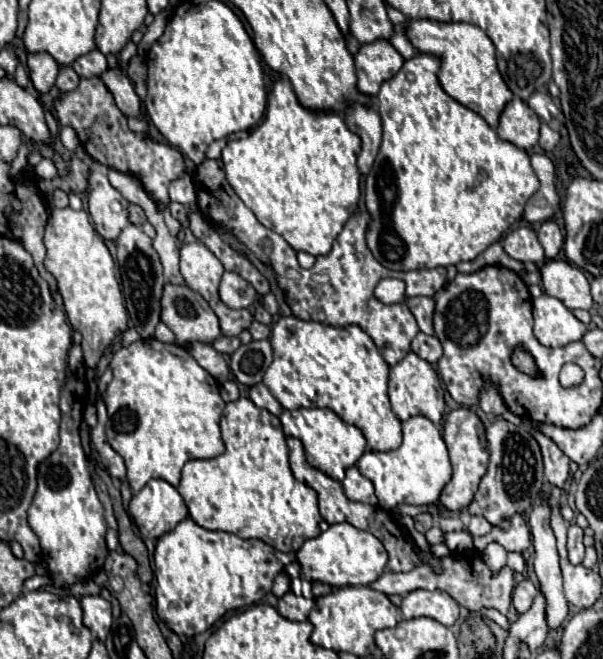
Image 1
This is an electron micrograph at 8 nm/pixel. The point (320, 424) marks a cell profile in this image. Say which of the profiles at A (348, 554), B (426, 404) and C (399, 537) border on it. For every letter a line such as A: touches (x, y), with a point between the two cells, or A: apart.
A: apart
B: apart
C: touches (309, 463)

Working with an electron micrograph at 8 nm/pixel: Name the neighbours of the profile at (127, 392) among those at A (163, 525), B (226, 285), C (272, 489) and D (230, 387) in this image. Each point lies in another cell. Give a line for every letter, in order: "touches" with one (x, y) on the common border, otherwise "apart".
A: touches (157, 478)
B: apart
C: touches (212, 457)
D: touches (221, 395)

